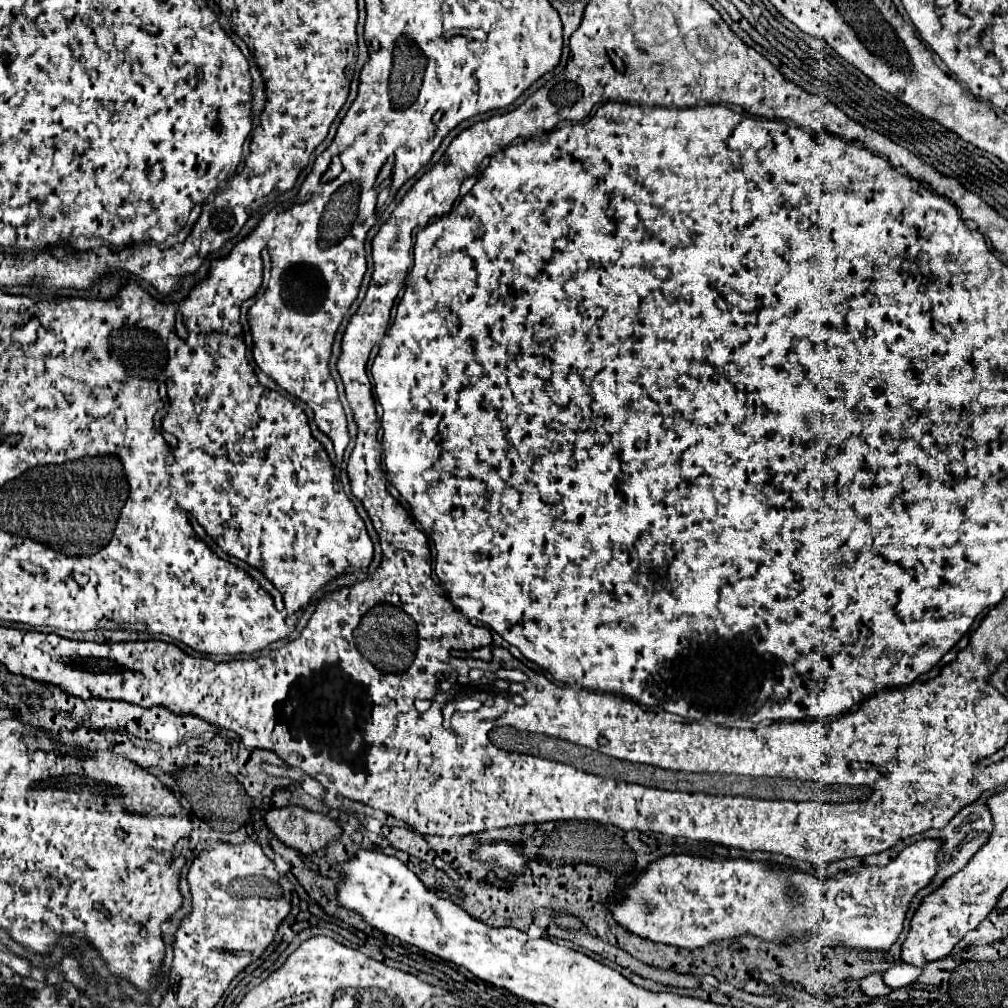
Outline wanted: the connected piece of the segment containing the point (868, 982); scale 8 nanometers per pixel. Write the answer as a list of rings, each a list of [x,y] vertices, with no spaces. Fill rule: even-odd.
[[[871,973],[871,975],[863,977],[863,979],[859,981],[859,987],[861,987],[861,991],[863,991],[865,995],[869,995],[869,997],[881,997],[881,995],[889,995],[889,993],[891,993],[891,987],[885,985],[881,973]]]

